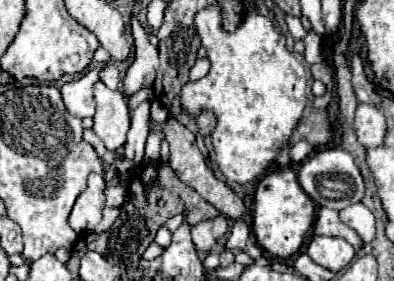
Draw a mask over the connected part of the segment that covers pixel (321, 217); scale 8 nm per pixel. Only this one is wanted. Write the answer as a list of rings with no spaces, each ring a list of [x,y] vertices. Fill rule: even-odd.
[[[319,208],[317,210],[317,218],[313,224],[313,232],[315,234],[325,234],[325,236],[341,236],[345,238],[355,250],[359,250],[363,246],[363,242],[359,240],[359,236],[355,236],[355,232],[351,232],[351,228],[347,228],[335,210],[331,208]]]

